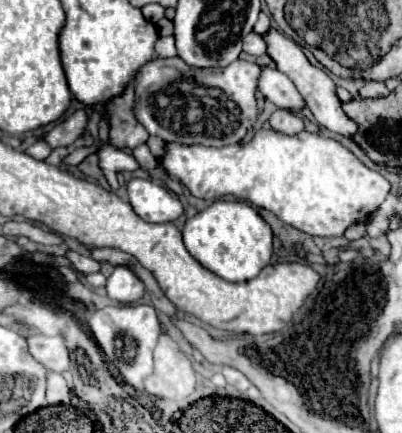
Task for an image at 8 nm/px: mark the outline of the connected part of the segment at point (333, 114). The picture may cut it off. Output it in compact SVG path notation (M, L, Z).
M270 27L270 29L262 35L262 39L266 41L270 59L276 63L278 71L282 71L284 75L288 75L290 81L296 85L296 89L298 89L300 95L304 97L308 109L312 111L314 119L316 119L322 127L326 127L326 129L330 129L330 131L338 131L338 133L342 133L342 135L346 135L346 137L352 137L354 131L356 131L356 123L350 121L350 119L344 115L342 103L340 103L340 99L338 99L336 93L334 93L334 83L332 83L330 75L326 75L322 69L310 65L310 61L308 61L306 55L302 53L302 47L300 47L298 43L294 43L292 39L284 37L284 33L280 33L278 29L272 29L272 27Z

